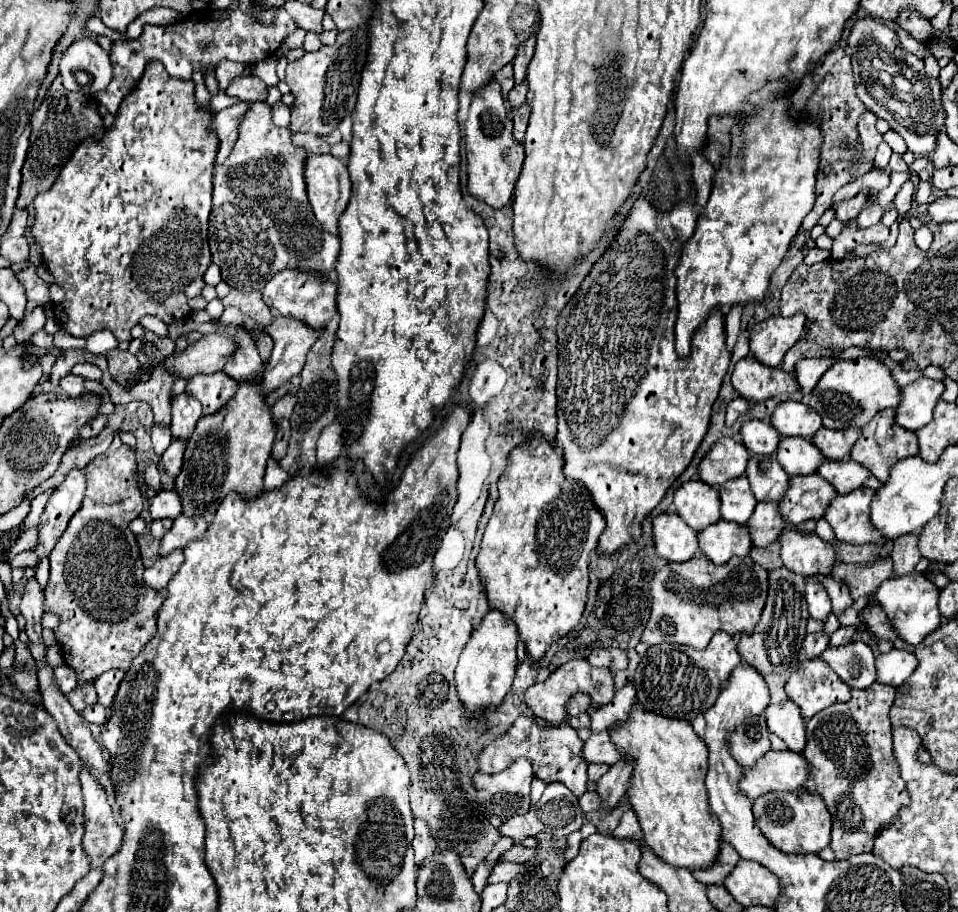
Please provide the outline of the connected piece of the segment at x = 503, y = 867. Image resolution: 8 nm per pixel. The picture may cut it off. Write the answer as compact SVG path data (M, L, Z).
M497 863L487 879L487 885L493 885L493 883L509 883L517 873L525 871L525 865L517 865L517 863Z

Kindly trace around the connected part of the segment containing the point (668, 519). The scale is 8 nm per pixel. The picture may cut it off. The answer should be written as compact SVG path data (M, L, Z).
M661 513L653 519L655 553L667 561L689 561L699 555L697 533L677 515Z

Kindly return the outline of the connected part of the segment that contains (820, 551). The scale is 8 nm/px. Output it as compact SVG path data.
M787 527L777 541L781 545L783 565L789 571L801 573L803 577L831 573L835 563L833 549L827 541L817 537L817 533L801 533L795 527Z

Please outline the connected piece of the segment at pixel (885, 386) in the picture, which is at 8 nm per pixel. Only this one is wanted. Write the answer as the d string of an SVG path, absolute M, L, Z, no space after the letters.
M857 357L855 361L853 359L843 359L843 361L837 361L821 379L819 383L815 385L815 389L811 391L811 397L809 397L809 407L813 407L813 411L817 411L823 419L823 427L827 429L845 429L845 427L863 427L867 425L875 413L891 407L895 409L901 401L901 395L899 395L899 385L895 383L895 379L891 377L889 369L877 361L875 357Z

